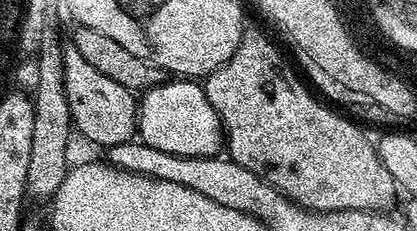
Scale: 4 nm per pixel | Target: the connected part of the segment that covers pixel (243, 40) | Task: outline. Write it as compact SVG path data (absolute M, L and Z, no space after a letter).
M248 29L238 41L238 49L234 49L229 59L203 80L206 97L220 114L227 154L238 165L258 173L287 199L308 211L358 209L391 212L396 203L398 188L394 177L378 157L376 143L368 140L367 133L358 124L323 107L319 103L321 100L302 82L301 76L287 75L283 67L284 59L279 49L262 32Z

